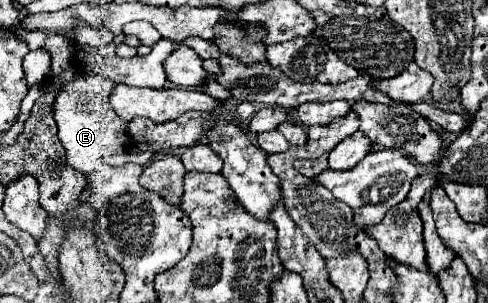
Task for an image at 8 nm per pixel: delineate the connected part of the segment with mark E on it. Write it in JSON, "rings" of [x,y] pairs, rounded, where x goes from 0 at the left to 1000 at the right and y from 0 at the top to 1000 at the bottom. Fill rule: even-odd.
{"rings":[[[160,238],[156,257],[131,290],[111,343],[111,396],[119,409],[119,455],[135,495],[135,541],[168,574],[193,568],[209,541],[246,548],[258,535],[303,541],[311,502],[287,502],[262,449],[262,416],[225,356],[225,304],[234,271],[217,251],[189,238]]]}

